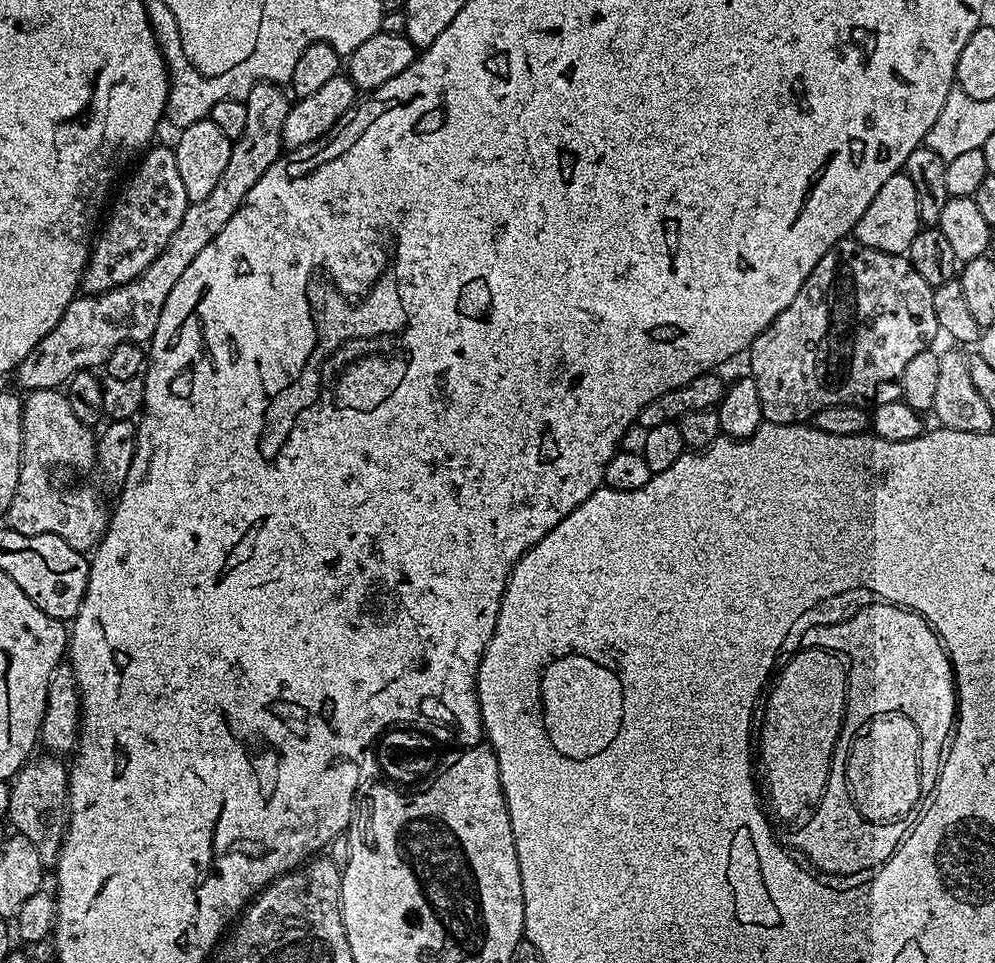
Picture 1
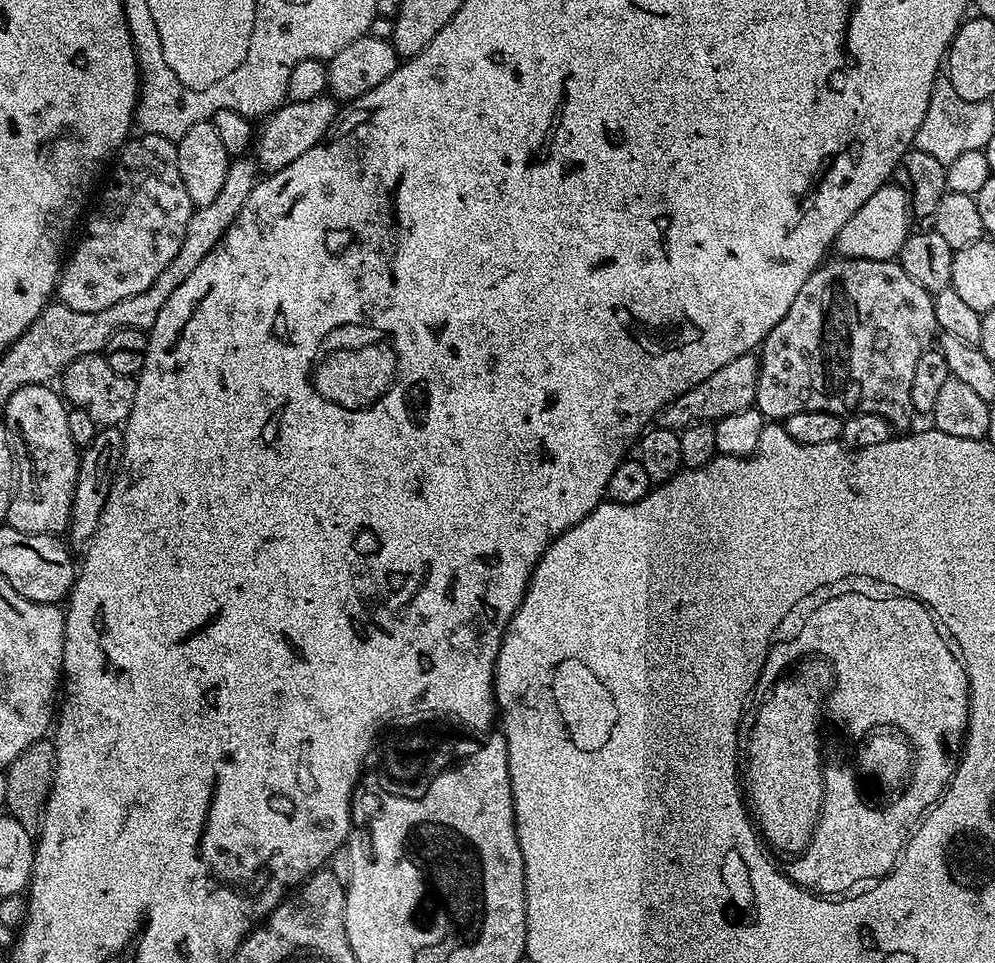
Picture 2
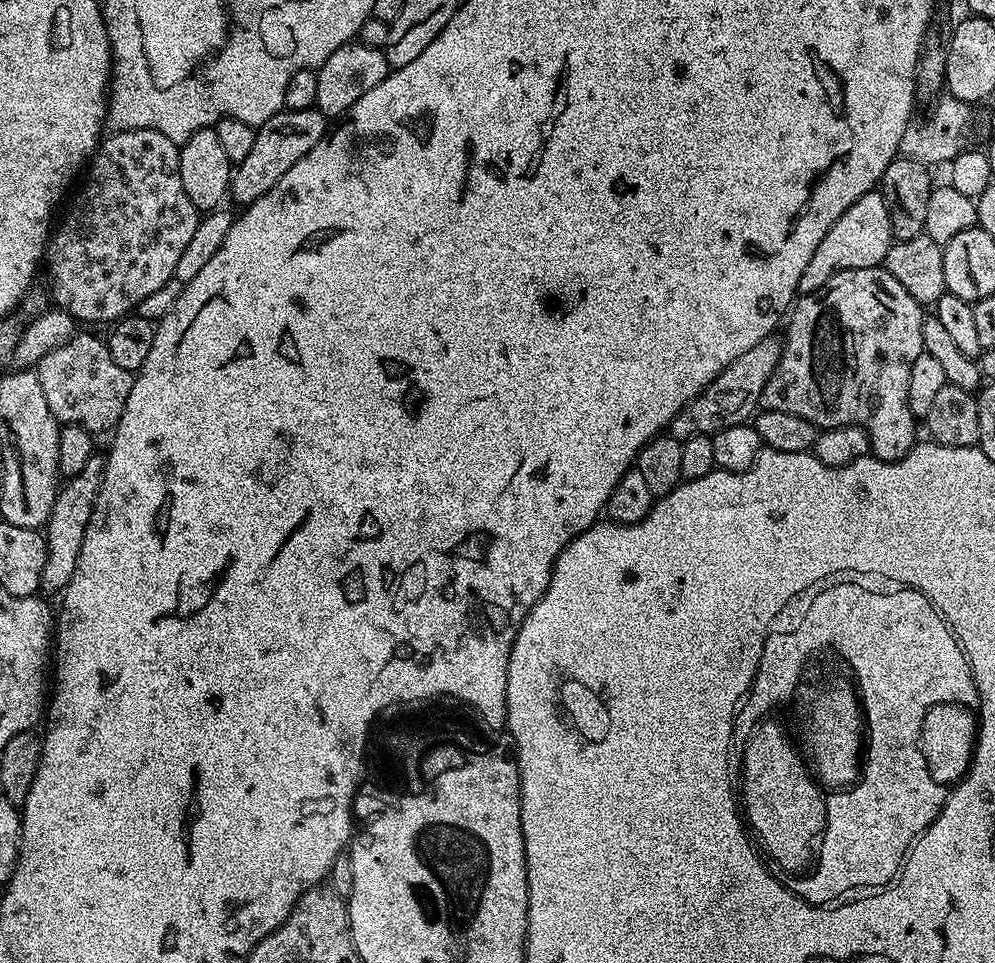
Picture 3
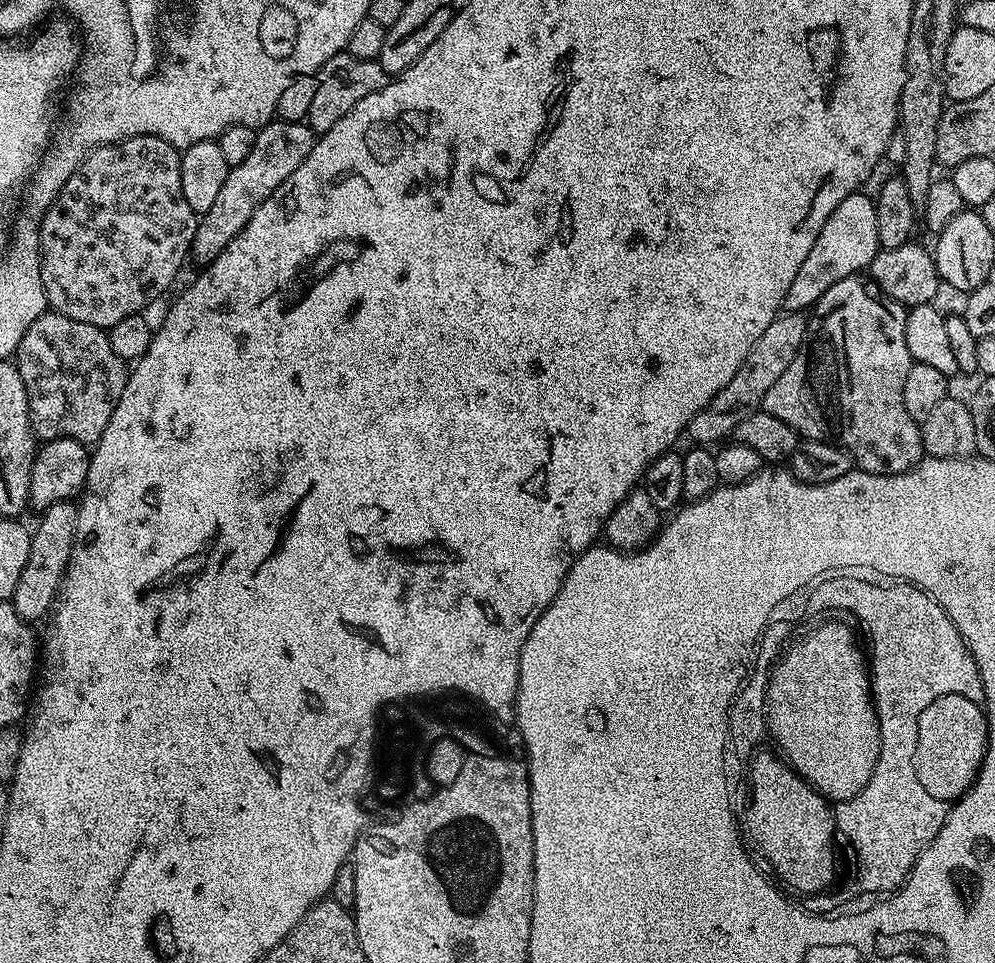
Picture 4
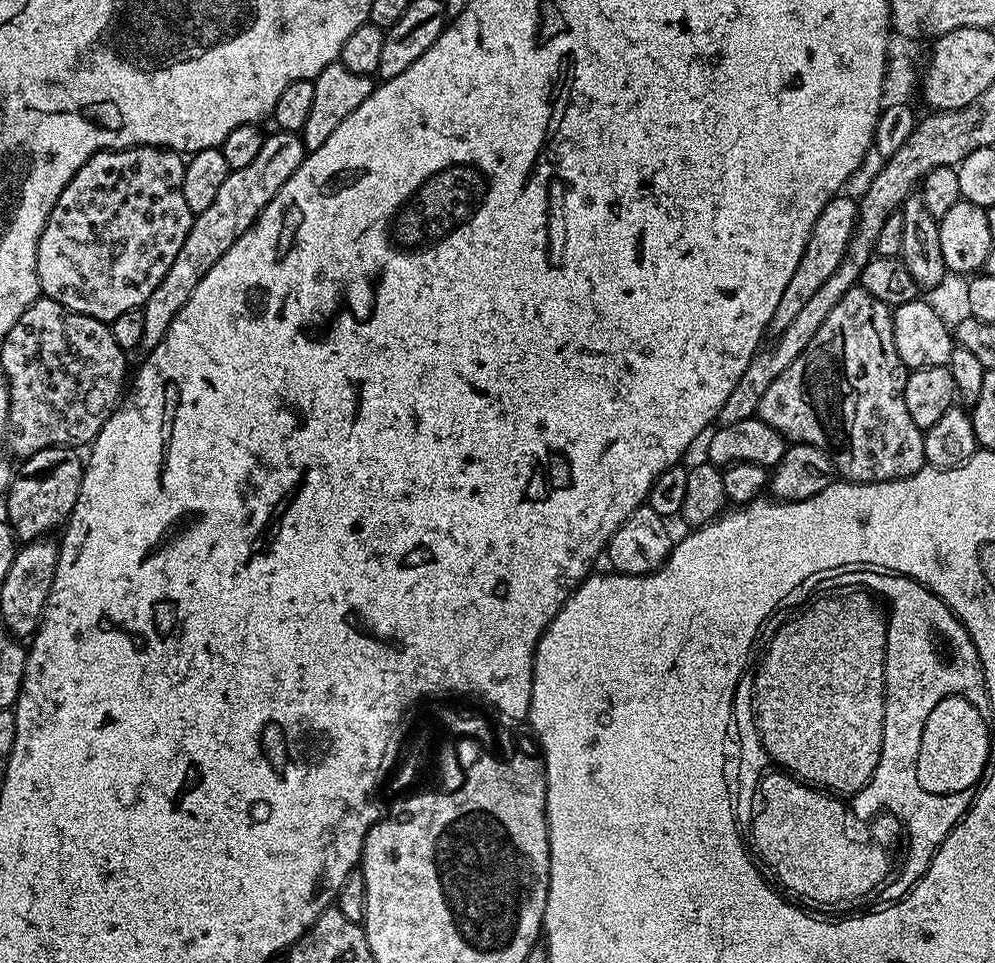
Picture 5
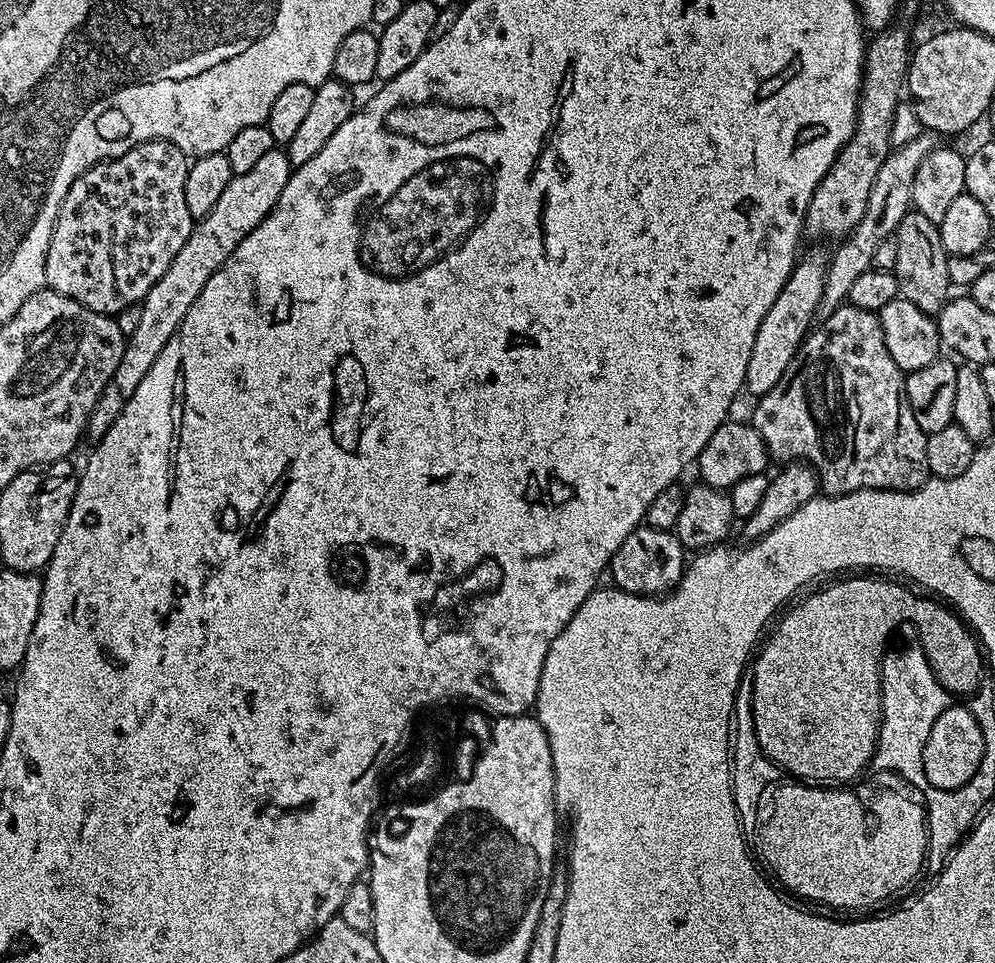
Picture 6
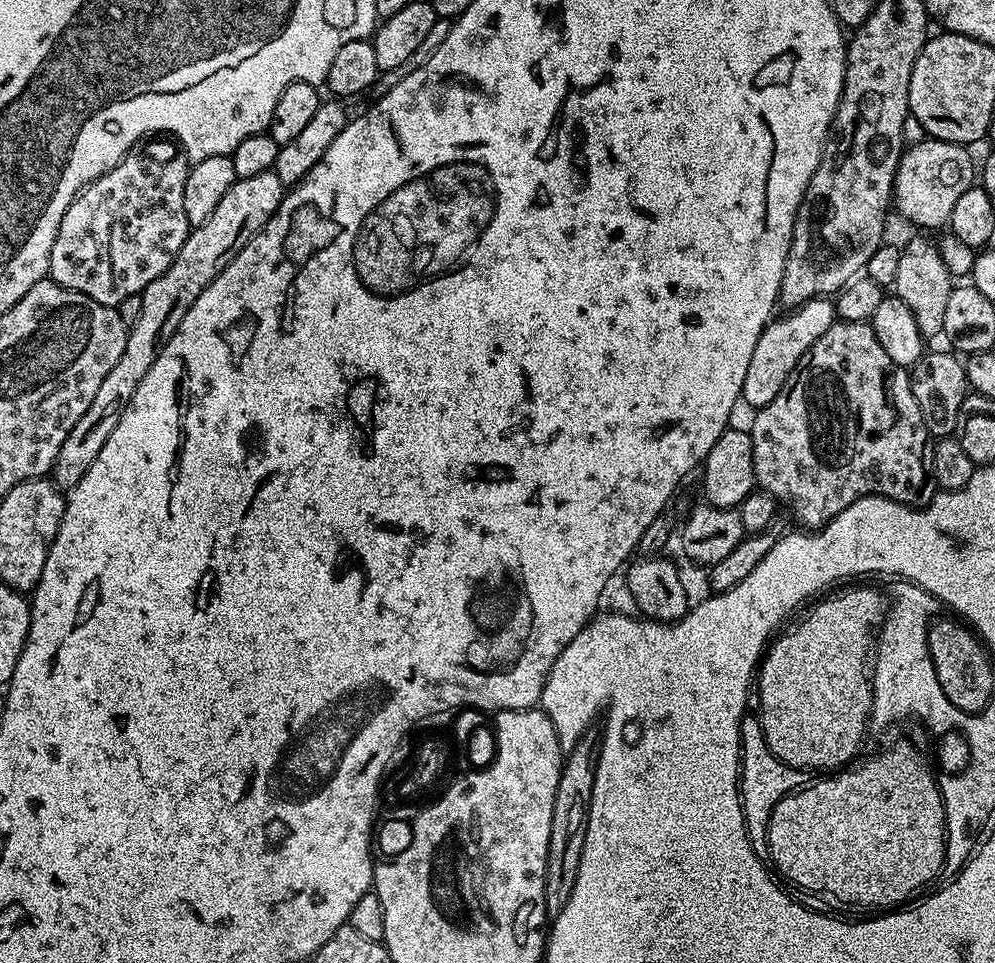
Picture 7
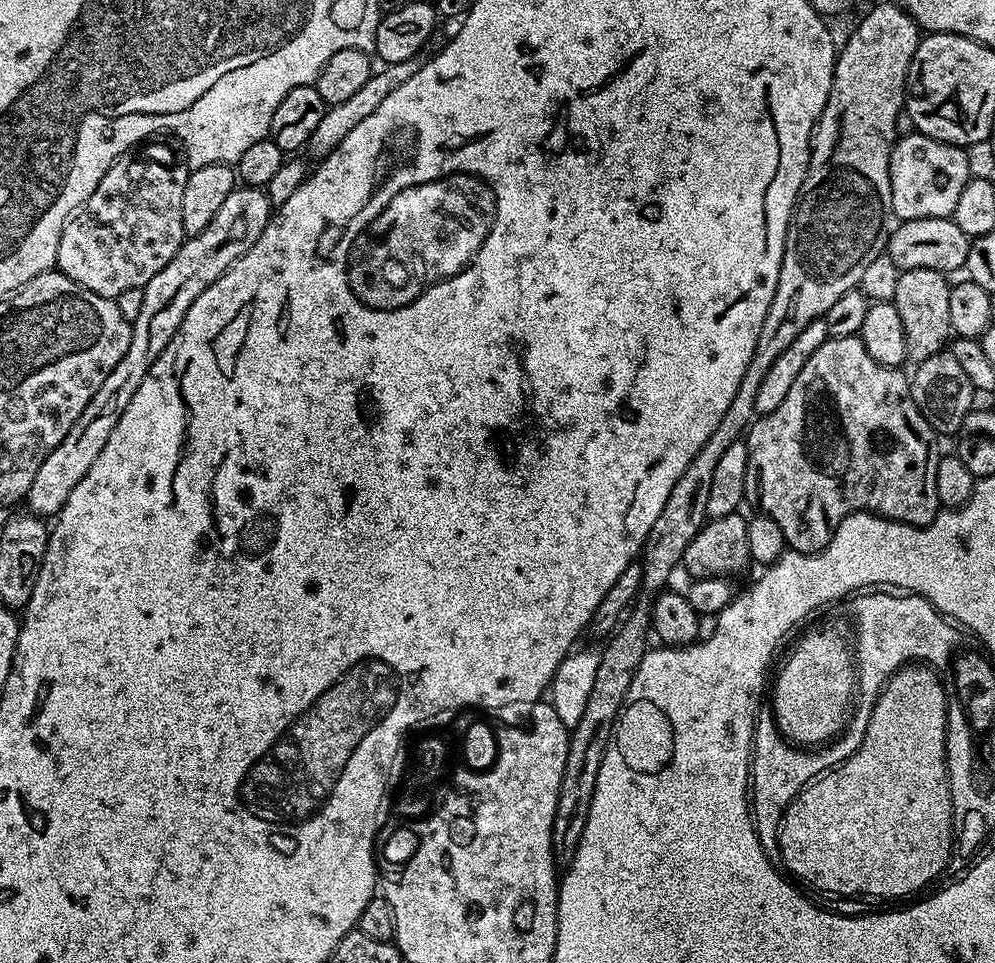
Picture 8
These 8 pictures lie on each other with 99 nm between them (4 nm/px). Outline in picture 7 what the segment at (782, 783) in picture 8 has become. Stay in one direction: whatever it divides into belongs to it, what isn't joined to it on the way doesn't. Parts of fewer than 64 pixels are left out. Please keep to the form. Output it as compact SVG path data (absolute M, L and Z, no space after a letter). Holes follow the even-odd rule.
M745 713L740 719L740 755L741 755L741 804L747 826L748 840L760 859L768 855L768 824L774 806L789 795L791 791L803 785L803 773L790 767L773 756L768 748L757 715Z

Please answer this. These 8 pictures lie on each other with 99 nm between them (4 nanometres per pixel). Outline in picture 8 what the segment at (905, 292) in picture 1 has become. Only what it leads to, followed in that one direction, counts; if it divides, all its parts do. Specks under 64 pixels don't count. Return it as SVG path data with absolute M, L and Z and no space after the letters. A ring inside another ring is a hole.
M859 335L838 338L833 336L814 354L810 354L810 362L802 366L802 374L794 378L794 386L790 386L790 391L786 394L786 399L782 401L782 406L770 414L760 416L749 427L746 433L746 443L748 445L748 461L746 462L746 490L744 491L745 501L750 505L757 504L759 511L763 515L774 518L778 526L782 526L785 545L793 552L823 552L824 548L832 541L832 535L836 533L836 527L840 525L848 516L853 516L855 512L872 512L875 516L884 516L888 521L897 520L903 524L914 526L918 530L927 524L935 524L936 516L942 510L938 490L934 486L934 474L938 470L938 462L941 453L936 452L937 433L926 422L926 418L918 410L918 406L912 397L912 386L907 375L903 376L900 368L882 366L882 362L874 362L870 358L869 351L861 342Z

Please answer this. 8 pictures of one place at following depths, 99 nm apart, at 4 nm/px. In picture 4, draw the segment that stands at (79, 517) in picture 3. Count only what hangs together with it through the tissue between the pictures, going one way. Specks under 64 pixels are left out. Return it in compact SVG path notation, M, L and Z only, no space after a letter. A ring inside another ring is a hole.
M63 500L43 511L40 525L32 532L30 542L30 558L22 568L22 578L14 590L10 601L12 609L23 620L37 622L53 611L57 596L60 595L60 583L64 580L64 572L68 569L70 554L76 537L78 508L71 500Z

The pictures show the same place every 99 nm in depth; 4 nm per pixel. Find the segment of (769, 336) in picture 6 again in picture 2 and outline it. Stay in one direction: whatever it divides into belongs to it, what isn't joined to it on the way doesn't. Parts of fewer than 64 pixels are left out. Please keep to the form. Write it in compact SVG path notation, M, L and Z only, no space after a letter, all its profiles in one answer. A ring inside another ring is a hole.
M895 182L884 184L878 190L874 190L874 194L866 198L862 210L858 210L858 214L854 214L854 218L850 218L850 222L846 222L842 230L838 230L835 251L840 251L837 253L846 260L896 260L910 235L908 220L910 221L908 195Z

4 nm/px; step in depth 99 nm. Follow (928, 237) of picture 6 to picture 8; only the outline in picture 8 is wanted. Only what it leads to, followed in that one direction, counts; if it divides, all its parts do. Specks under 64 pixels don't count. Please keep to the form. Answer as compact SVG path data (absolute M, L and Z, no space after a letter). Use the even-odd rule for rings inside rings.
M929 268L901 271L898 290L891 303L895 304L898 314L902 314L902 326L906 330L908 343L906 354L913 365L926 362L926 358L945 351L953 335L950 326L950 280L945 273Z

